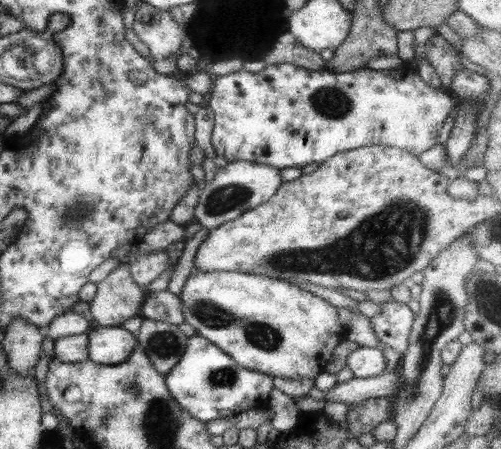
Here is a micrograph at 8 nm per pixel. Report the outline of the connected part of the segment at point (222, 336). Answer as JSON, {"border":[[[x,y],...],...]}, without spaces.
{"border":[[[192,270],[179,295],[183,303],[186,323],[198,331],[198,335],[222,348],[238,365],[259,371],[272,377],[299,379],[312,378],[324,371],[334,348],[342,341],[344,326],[338,318],[338,308],[318,297],[306,288],[290,282],[252,275],[240,271]]]}

